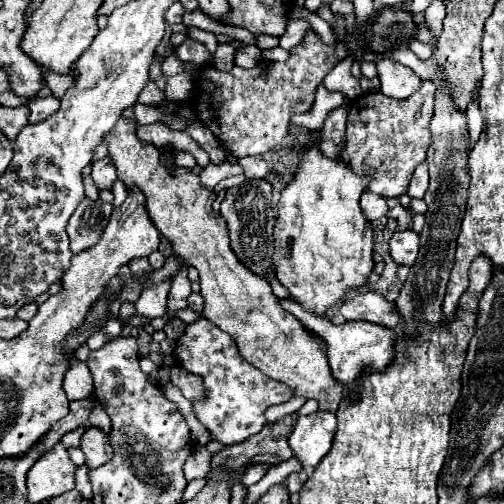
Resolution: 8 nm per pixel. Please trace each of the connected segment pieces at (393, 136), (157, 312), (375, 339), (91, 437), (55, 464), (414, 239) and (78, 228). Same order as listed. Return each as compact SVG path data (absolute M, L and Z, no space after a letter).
M422 80L422 86L416 94L406 100L394 100L382 92L370 92L352 100L346 122L346 148L344 154L350 160L352 170L358 174L374 174L368 190L392 198L406 194L410 178L416 166L426 158L430 144L428 124L432 120L436 84Z
M164 280L164 282L148 282L144 284L144 290L138 298L136 306L136 314L138 316L146 316L146 318L158 318L166 314L166 298L170 292L172 280Z
M280 300L282 302L282 308L290 314L294 314L302 326L314 334L318 334L320 338L324 338L326 342L326 352L328 352L328 364L330 364L330 370L332 370L332 376L352 388L358 380L358 374L362 372L362 368L372 368L372 370L380 370L380 368L386 368L392 360L392 336L394 336L394 330L388 330L388 328L380 328L376 324L368 324L368 322L344 322L344 324L338 324L334 326L332 322L328 322L328 318L324 316L318 316L314 312L308 312L306 308L302 308L302 304L292 304L292 300Z
M88 428L84 432L80 448L86 454L88 468L98 468L98 466L106 464L114 456L110 438L104 432L100 432L98 428Z
M56 444L44 452L28 470L28 498L32 502L48 502L74 488L76 466L64 444Z
M414 230L394 232L390 238L390 256L396 264L412 266L420 248L420 238Z
M84 198L66 226L66 232L70 236L70 250L78 254L94 246L100 240L110 220L110 214L112 214L112 204Z

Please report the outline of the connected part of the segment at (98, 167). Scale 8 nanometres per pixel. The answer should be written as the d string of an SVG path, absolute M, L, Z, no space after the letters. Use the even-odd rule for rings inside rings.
M106 156L102 160L96 160L92 164L92 178L94 178L94 184L104 190L104 188L112 188L112 184L116 182L116 168L112 164L112 160Z

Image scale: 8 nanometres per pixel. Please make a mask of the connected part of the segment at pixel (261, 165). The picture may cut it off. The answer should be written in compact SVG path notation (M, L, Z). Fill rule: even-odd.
M246 156L238 160L238 164L244 168L246 178L264 178L266 176L266 162L261 156Z

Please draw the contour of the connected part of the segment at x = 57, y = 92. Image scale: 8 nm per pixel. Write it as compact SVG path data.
M46 72L46 76L48 76L48 88L52 90L52 94L56 98L62 98L64 92L68 90L68 86L72 86L72 76L70 74L68 76L56 76L54 72Z

